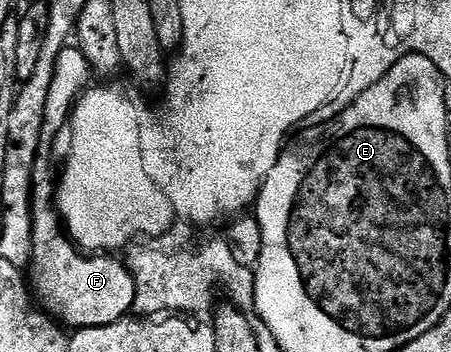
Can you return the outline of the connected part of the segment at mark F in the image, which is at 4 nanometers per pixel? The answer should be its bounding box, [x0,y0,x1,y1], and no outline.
[28,47,136,331]

